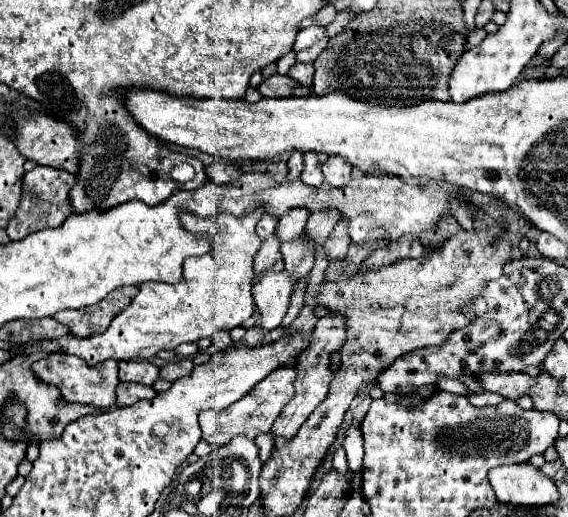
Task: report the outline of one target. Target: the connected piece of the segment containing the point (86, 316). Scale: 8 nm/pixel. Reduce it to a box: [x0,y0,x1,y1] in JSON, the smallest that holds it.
[54,286,136,336]

